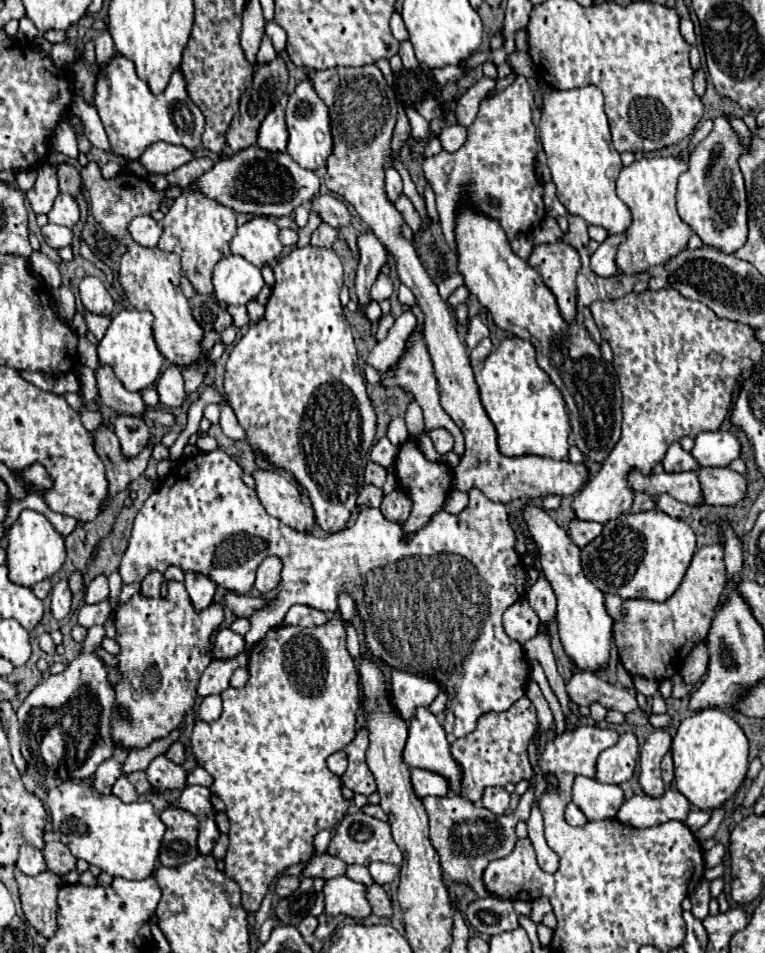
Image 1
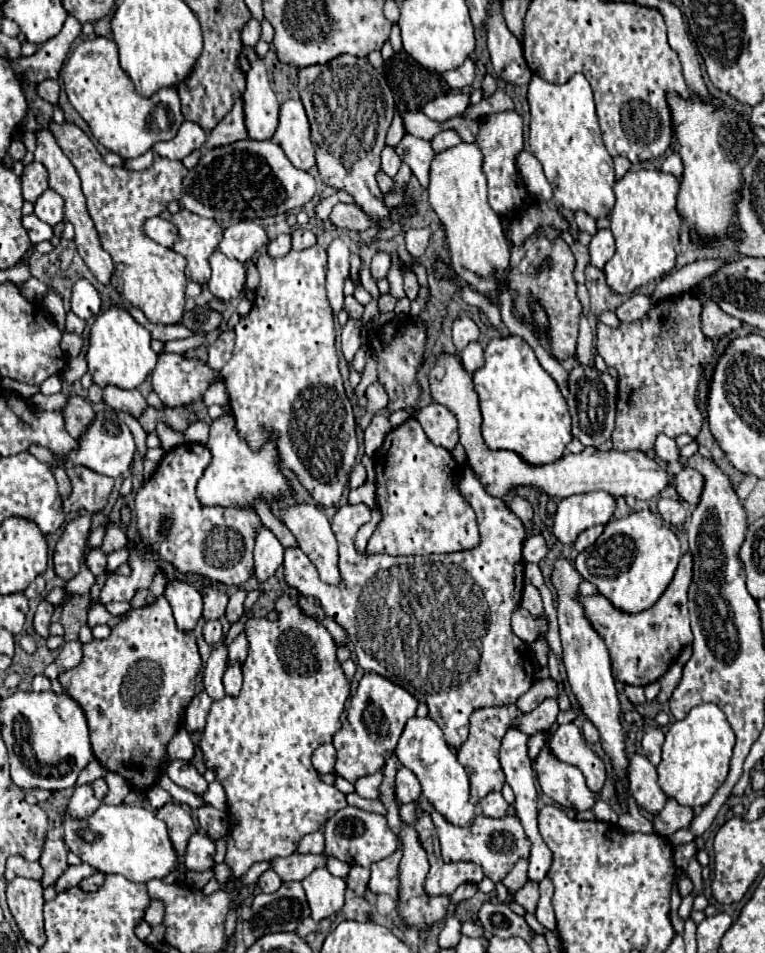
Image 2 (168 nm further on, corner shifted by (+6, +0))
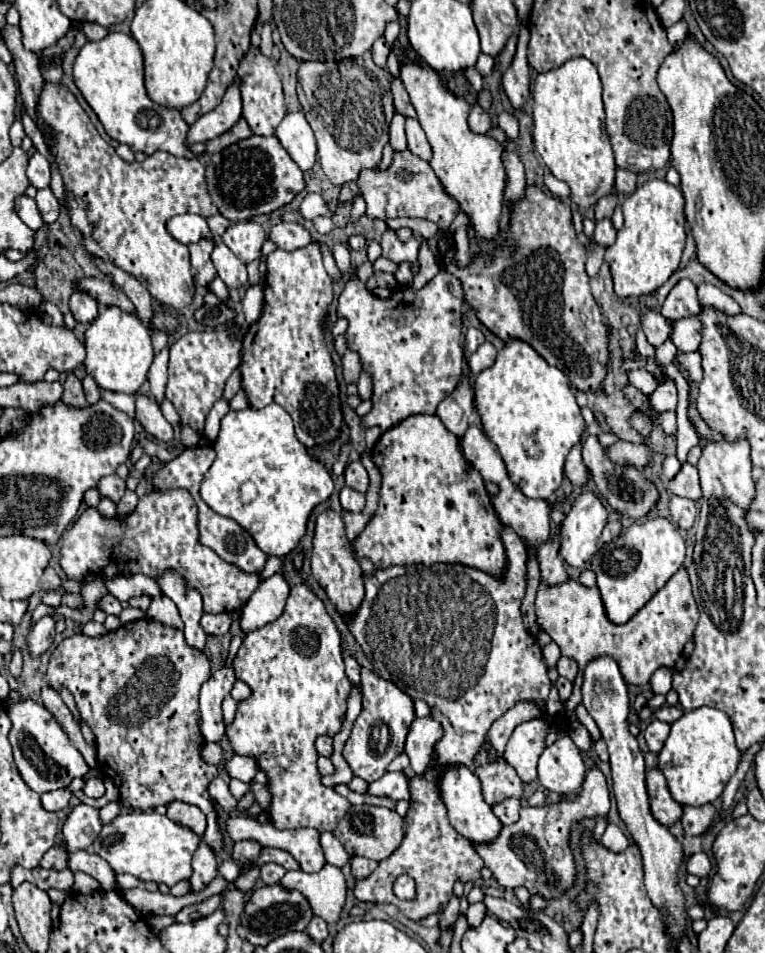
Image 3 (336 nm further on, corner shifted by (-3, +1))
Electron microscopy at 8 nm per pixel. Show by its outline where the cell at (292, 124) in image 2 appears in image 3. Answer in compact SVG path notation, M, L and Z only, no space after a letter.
M289 112L283 122L277 126L275 136L279 138L281 146L289 152L289 156L297 162L297 166L307 172L317 162L317 146L313 130L305 118L305 114Z

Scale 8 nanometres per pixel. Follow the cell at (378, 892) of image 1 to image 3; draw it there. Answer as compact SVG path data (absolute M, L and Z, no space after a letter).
M355 856L351 858L351 874L355 880L363 880L367 876L371 876L371 872L375 870L377 862L375 860L369 860L369 858L361 858L361 856Z

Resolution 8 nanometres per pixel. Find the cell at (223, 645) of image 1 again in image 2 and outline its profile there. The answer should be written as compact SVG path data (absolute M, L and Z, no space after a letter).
M206 621L204 627L202 627L202 633L204 633L204 639L206 639L208 645L218 643L222 639L222 625L220 625L220 621Z

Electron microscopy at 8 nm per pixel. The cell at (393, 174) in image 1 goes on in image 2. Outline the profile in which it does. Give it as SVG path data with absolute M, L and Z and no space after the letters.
M386 145L384 147L384 151L382 151L382 171L384 173L388 173L390 177L394 177L396 173L398 173L398 167L400 167L400 157L398 157L398 153L396 153L396 149L394 147L390 147L390 145Z

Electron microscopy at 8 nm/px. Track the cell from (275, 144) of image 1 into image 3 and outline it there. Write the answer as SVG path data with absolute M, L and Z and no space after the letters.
M249 50L245 54L245 58L239 64L237 70L237 78L239 78L239 88L241 88L241 98L243 98L243 118L247 120L249 128L253 130L253 134L259 136L271 136L275 132L275 128L279 126L279 122L285 118L287 108L283 102L283 90L281 90L281 80L279 74L275 70L273 60L265 58L259 50Z

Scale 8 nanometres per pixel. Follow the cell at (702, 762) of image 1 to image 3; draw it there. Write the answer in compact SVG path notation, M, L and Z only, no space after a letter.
M711 706L685 712L671 724L671 734L659 752L659 770L667 778L667 786L679 804L703 806L717 800L739 766L741 752L735 746L731 718Z

